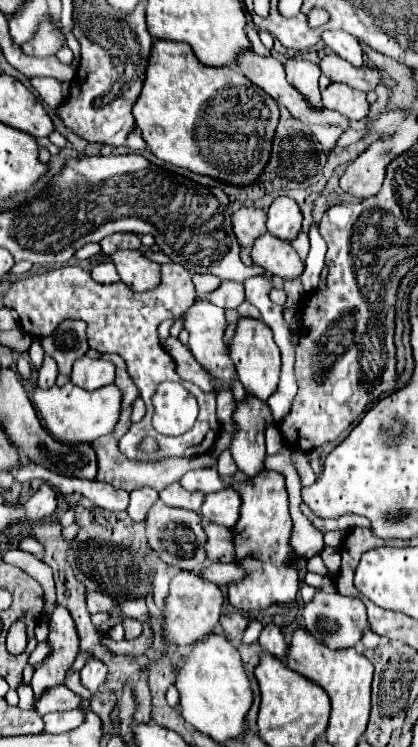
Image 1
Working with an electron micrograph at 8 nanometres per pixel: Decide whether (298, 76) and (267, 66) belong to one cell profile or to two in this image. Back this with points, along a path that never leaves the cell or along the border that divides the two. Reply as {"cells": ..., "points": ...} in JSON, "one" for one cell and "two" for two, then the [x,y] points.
{"cells":"two","points":[[284,61],[288,83],[291,83],[292,87],[295,87],[299,92],[307,96],[307,100],[315,108],[322,106]]}

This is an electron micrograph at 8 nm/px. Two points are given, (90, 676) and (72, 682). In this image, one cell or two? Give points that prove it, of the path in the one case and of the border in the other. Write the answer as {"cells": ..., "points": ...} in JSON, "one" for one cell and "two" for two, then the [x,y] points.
{"cells":"two","points":[[80,671],[82,685],[93,696]]}

